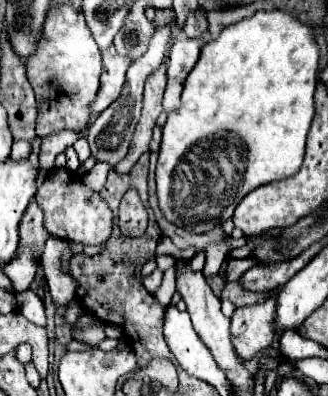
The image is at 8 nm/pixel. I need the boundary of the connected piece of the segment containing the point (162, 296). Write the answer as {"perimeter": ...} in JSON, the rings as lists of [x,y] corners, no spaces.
{"perimeter":[[[166,270],[164,272],[164,280],[160,284],[160,288],[156,290],[156,300],[160,302],[160,306],[168,306],[172,296],[176,292],[176,276],[174,276],[174,270]]]}

